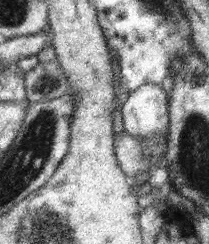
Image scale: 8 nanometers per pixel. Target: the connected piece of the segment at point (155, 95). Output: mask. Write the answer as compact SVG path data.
M155 83L139 86L123 103L121 115L125 132L135 138L168 134L171 116L167 90Z

